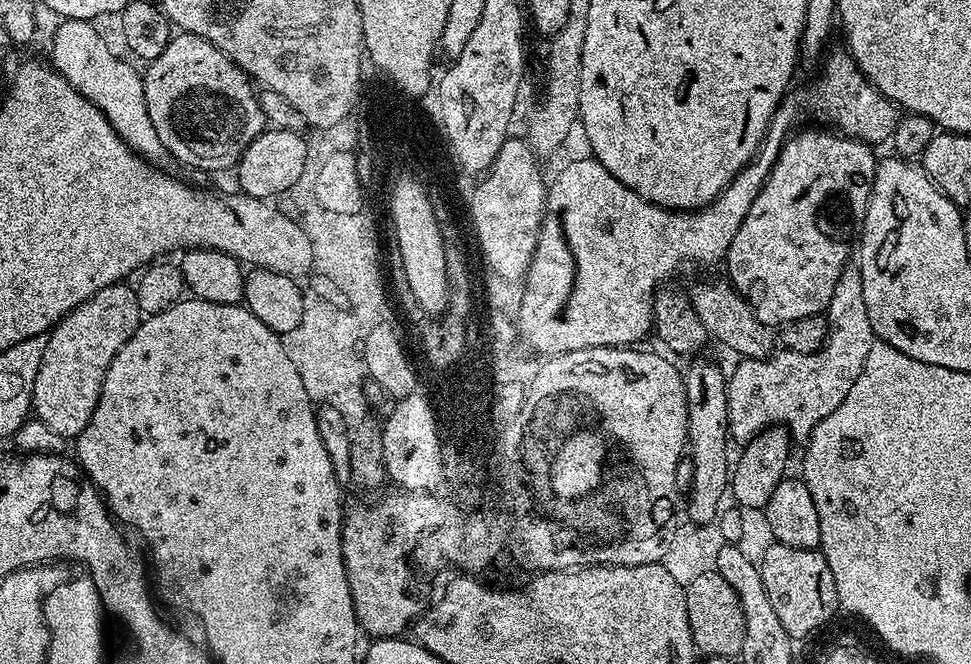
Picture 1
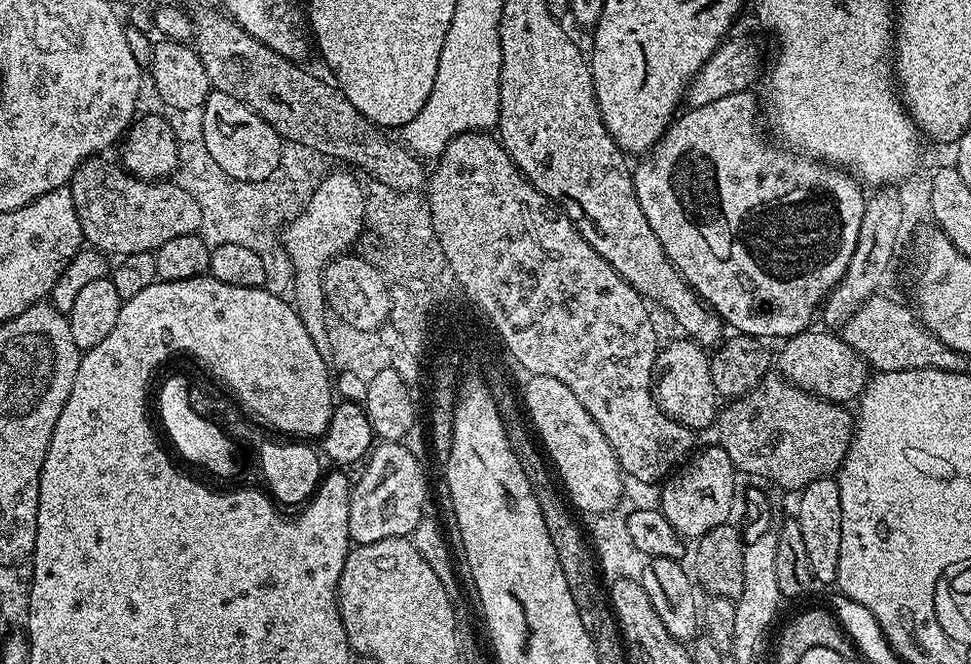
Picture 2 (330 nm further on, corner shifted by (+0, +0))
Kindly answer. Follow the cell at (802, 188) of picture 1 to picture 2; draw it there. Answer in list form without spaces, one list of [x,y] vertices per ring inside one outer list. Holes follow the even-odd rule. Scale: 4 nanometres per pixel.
[[[751,91],[735,92],[726,98],[718,98],[718,102],[709,102],[707,106],[681,111],[669,124],[656,147],[641,159],[644,161],[640,165],[635,165],[632,185],[638,198],[638,206],[642,206],[642,214],[646,214],[646,222],[650,222],[650,230],[654,230],[658,242],[662,242],[670,263],[678,269],[684,281],[700,295],[701,300],[720,315],[720,319],[729,329],[757,338],[791,338],[805,331],[811,325],[808,323],[812,319],[817,319],[828,293],[846,274],[854,248],[858,246],[858,232],[862,223],[866,193],[864,194],[865,189],[860,181],[842,168],[834,168],[830,164],[797,154],[784,146],[775,148],[774,145],[767,144],[756,129],[758,100],[752,95]]]

